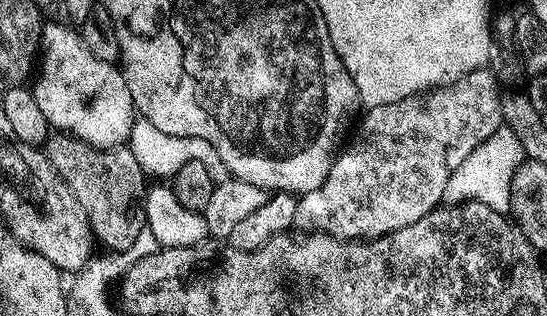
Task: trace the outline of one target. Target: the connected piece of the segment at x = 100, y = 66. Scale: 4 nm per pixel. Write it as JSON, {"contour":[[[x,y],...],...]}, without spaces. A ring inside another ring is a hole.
{"contour":[[[48,22],[42,28],[41,71],[32,90],[36,103],[42,108],[50,126],[60,132],[69,132],[74,137],[94,146],[97,149],[113,149],[124,146],[137,120],[137,112],[131,99],[130,88],[127,87],[124,72],[114,63],[102,60],[85,45],[80,34],[68,24]]]}

